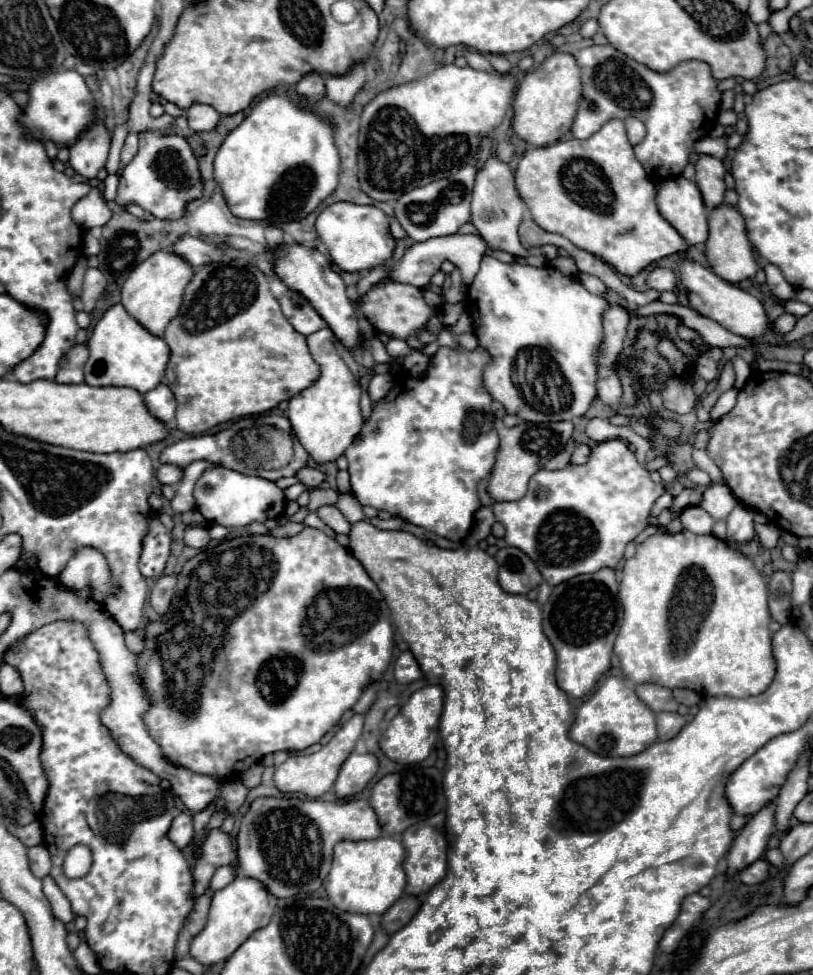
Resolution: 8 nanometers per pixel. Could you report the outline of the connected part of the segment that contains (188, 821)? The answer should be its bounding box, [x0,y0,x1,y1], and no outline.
[169,813,193,847]

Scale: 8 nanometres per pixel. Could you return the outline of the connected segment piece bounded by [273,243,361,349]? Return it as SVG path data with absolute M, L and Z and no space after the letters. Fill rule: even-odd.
M293 243L293 245L279 245L273 249L273 271L277 277L297 293L303 293L311 305L315 305L315 311L327 321L327 325L333 329L333 333L339 337L339 341L353 349L361 341L359 321L353 303L345 295L345 283L343 279L331 269L329 259L319 253L317 249L309 249L305 245Z

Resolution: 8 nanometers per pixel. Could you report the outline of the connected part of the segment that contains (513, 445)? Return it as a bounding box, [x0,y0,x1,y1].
[487,421,573,501]

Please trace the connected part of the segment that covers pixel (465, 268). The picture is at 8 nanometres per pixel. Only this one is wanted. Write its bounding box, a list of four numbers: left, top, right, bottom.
[387,233,485,287]

